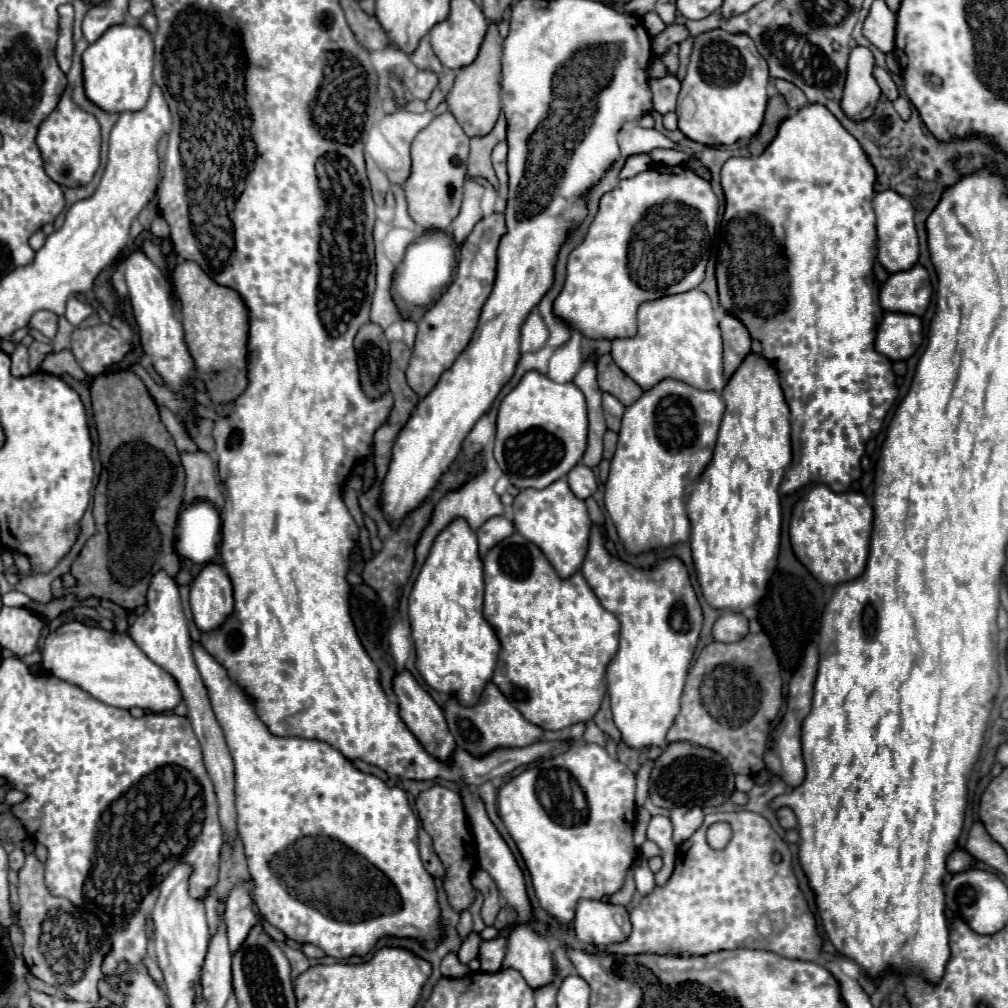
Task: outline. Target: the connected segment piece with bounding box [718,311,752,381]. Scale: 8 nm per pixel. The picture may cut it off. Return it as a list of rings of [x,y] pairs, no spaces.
[[[722,311],[718,319],[724,341],[724,379],[728,381],[742,365],[742,361],[750,355],[752,341],[748,331],[744,331],[744,325],[738,319],[732,319],[726,311]]]

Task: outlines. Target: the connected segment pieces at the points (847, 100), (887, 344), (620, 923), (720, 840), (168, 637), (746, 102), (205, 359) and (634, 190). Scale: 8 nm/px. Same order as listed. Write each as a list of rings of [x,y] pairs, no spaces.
[[[856,47],[848,57],[848,77],[842,91],[840,109],[852,121],[864,121],[872,117],[872,111],[880,99],[880,87],[872,77],[874,57],[870,49]]]
[[[886,313],[876,337],[876,351],[890,361],[906,361],[922,343],[922,323],[916,315]]]
[[[582,899],[574,917],[576,937],[588,945],[606,947],[628,939],[632,927],[626,907]]]
[[[714,823],[708,831],[712,831],[712,847],[722,849],[730,841],[730,825],[728,823]]]
[[[160,569],[152,577],[148,593],[146,593],[146,611],[142,615],[138,615],[136,621],[132,623],[130,635],[136,641],[136,645],[154,663],[158,663],[164,671],[168,671],[178,681],[178,685],[182,689],[184,703],[188,707],[188,719],[192,721],[194,733],[196,733],[196,737],[202,745],[204,763],[206,763],[206,769],[208,769],[208,773],[214,781],[214,787],[216,787],[216,797],[218,797],[218,805],[220,805],[220,823],[222,823],[222,829],[224,829],[226,837],[232,841],[236,837],[234,763],[232,763],[228,745],[224,741],[224,733],[222,733],[220,725],[216,723],[208,691],[204,687],[204,681],[202,681],[202,677],[198,673],[198,667],[194,663],[194,657],[192,657],[192,639],[190,639],[190,631],[188,631],[188,619],[186,619],[184,609],[182,609],[178,585],[176,585],[174,577],[170,577],[164,569]]]
[[[712,29],[694,39],[682,91],[678,95],[678,129],[704,145],[732,145],[758,133],[768,101],[768,65],[748,35]]]
[[[186,261],[172,273],[176,297],[182,303],[182,323],[186,345],[196,361],[196,373],[206,383],[208,393],[218,403],[228,403],[240,397],[248,385],[248,309],[242,297],[224,285],[212,281],[198,263]]]
[[[652,167],[644,173],[638,173],[636,177],[630,179],[622,179],[618,183],[618,187],[614,191],[610,191],[608,195],[604,195],[600,199],[600,211],[594,217],[586,239],[582,241],[582,245],[578,245],[570,257],[568,257],[568,273],[566,273],[566,283],[560,291],[560,295],[554,301],[554,315],[564,319],[564,323],[576,331],[580,331],[580,335],[588,337],[588,339],[626,339],[626,337],[634,337],[636,335],[636,309],[638,305],[642,305],[644,301],[654,301],[666,295],[676,295],[676,293],[684,293],[690,289],[696,289],[702,279],[704,279],[704,269],[706,269],[706,261],[708,261],[708,247],[712,243],[712,239],[716,237],[716,227],[718,227],[718,199],[712,193],[712,187],[706,179],[698,177],[694,171],[686,169],[686,167]]]

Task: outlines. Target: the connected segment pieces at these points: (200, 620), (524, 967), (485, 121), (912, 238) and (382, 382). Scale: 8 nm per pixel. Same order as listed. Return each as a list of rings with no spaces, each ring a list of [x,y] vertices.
[[[206,565],[190,587],[190,609],[200,633],[220,627],[234,611],[232,583],[220,565]]]
[[[530,923],[514,925],[508,937],[504,967],[518,969],[532,989],[548,985],[554,977],[548,937],[538,933]]]
[[[490,23],[478,57],[474,59],[472,65],[462,67],[456,73],[454,87],[446,97],[452,115],[456,115],[458,123],[470,137],[490,133],[500,115],[500,55],[502,55],[502,37],[498,35],[498,25]]]
[[[882,191],[874,197],[876,211],[876,229],[878,229],[878,261],[886,271],[908,271],[919,259],[919,241],[914,227],[914,207],[908,199],[896,191]]]
[[[364,323],[356,333],[354,347],[360,365],[360,383],[370,399],[378,399],[388,391],[388,339],[376,323]]]

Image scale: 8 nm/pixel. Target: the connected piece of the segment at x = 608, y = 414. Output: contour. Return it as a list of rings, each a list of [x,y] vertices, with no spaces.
[[[604,393],[604,399],[602,399],[602,407],[604,407],[604,417],[606,417],[606,423],[608,423],[608,429],[612,431],[620,431],[620,419],[624,415],[624,405],[610,393]]]

